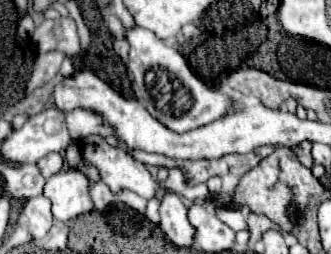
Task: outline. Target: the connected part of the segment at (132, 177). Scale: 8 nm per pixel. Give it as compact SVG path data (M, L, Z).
M84 137L84 139L80 139L80 149L82 149L82 155L84 155L92 165L96 165L96 167L100 169L102 181L112 189L112 193L118 193L118 191L122 191L122 189L126 187L126 189L136 191L138 195L150 200L156 196L159 189L163 189L164 191L180 193L180 195L188 197L190 201L198 201L198 199L204 199L204 197L208 195L206 189L188 189L186 183L184 183L184 171L178 169L178 167L170 169L170 175L168 175L166 181L155 182L149 178L150 173L147 172L143 163L140 163L140 161L134 161L132 157L128 157L128 153L126 153L124 149L108 145L102 137Z

